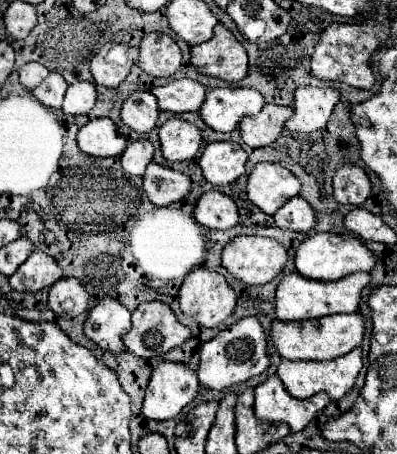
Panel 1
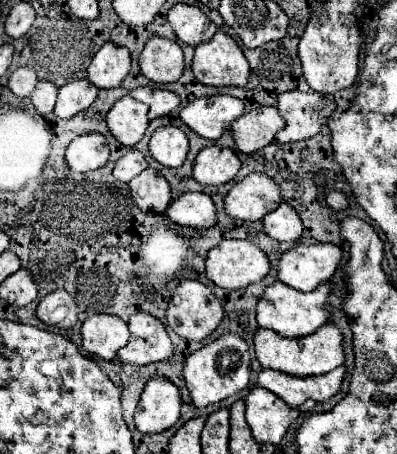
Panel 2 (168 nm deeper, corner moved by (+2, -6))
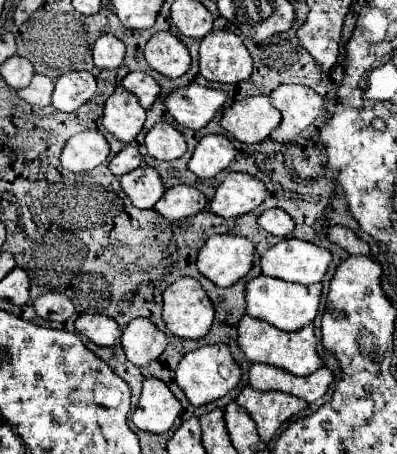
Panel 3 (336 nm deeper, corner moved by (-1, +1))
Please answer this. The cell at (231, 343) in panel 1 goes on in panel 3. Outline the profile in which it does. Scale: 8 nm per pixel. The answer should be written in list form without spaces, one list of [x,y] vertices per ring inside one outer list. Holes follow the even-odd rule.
[[[215,343],[215,345],[205,345],[195,351],[189,351],[177,365],[175,371],[175,381],[187,395],[189,403],[199,407],[205,403],[211,403],[223,395],[227,395],[239,381],[241,381],[241,367],[233,359],[231,349],[227,343]]]

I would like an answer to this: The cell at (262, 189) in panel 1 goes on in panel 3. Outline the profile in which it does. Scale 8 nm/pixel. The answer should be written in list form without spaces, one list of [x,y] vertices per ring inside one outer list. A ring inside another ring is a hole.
[[[229,173],[217,187],[209,209],[221,217],[237,217],[257,209],[267,195],[265,183],[257,177],[249,173]]]

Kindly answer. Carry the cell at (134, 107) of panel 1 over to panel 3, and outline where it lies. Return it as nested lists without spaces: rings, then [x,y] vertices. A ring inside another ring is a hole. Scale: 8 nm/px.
[[[115,89],[107,99],[103,111],[103,125],[119,141],[131,143],[145,123],[145,109],[139,105],[139,99],[127,89]]]

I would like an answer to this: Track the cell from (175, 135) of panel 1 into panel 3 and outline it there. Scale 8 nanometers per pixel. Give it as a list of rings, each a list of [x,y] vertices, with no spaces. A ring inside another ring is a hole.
[[[155,123],[145,137],[145,145],[147,153],[159,161],[179,159],[187,149],[183,133],[169,123]]]

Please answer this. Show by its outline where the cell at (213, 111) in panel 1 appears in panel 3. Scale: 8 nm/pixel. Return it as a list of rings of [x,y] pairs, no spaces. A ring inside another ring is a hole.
[[[191,83],[173,91],[165,99],[165,107],[175,117],[177,123],[199,131],[217,115],[225,101],[227,101],[225,91]]]

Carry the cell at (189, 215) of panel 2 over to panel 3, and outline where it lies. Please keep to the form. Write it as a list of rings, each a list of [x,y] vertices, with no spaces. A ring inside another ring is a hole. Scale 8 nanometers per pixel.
[[[175,185],[165,191],[165,195],[157,201],[155,211],[159,211],[163,217],[177,221],[185,217],[193,217],[199,211],[207,207],[207,197],[189,185]]]

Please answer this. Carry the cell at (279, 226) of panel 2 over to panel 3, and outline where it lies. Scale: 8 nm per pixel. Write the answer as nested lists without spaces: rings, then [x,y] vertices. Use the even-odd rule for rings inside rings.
[[[267,209],[263,211],[263,215],[259,217],[257,221],[265,231],[269,231],[271,235],[277,235],[277,237],[291,237],[293,229],[295,229],[295,221],[293,217],[283,211],[283,209]]]

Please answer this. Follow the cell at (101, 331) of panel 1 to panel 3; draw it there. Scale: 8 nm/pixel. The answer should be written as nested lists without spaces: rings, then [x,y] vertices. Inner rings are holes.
[[[81,315],[75,321],[75,329],[77,333],[89,337],[95,345],[111,345],[117,343],[117,339],[121,337],[121,329],[119,323],[111,321],[111,317],[103,317],[103,315]]]

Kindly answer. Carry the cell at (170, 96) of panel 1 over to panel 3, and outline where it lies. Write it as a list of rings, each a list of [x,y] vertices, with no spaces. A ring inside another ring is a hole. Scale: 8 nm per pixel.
[[[137,71],[135,73],[127,73],[123,77],[121,85],[127,91],[131,91],[131,93],[135,93],[139,97],[139,103],[143,105],[143,109],[149,109],[155,103],[155,99],[161,95],[161,87],[147,73],[137,73]]]

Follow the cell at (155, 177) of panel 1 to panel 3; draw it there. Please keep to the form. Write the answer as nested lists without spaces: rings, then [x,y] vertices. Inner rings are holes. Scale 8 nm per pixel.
[[[141,165],[141,167],[125,173],[119,181],[121,181],[123,191],[129,195],[133,205],[139,209],[153,209],[155,203],[165,193],[159,173],[149,165]]]

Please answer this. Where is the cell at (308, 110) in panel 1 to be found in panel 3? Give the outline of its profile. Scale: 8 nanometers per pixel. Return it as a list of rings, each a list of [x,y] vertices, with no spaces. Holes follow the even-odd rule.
[[[281,85],[271,93],[273,105],[281,111],[283,121],[271,133],[271,139],[287,143],[307,129],[323,111],[323,97],[303,85]]]

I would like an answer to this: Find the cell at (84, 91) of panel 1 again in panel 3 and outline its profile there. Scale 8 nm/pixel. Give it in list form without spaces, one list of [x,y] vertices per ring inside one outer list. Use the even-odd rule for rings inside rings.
[[[71,71],[57,79],[53,91],[53,107],[65,113],[79,109],[95,95],[97,83],[89,71]]]

